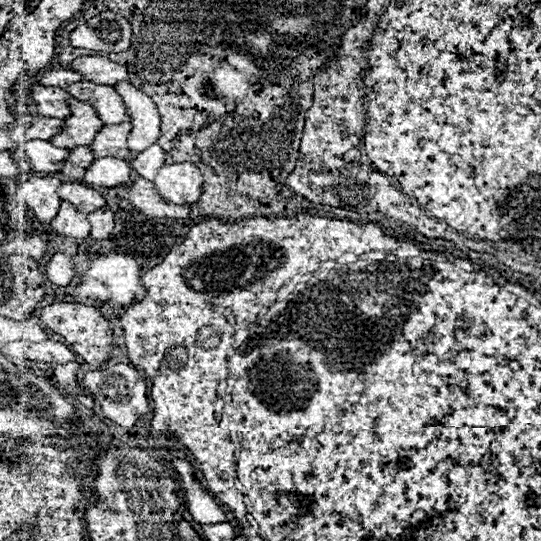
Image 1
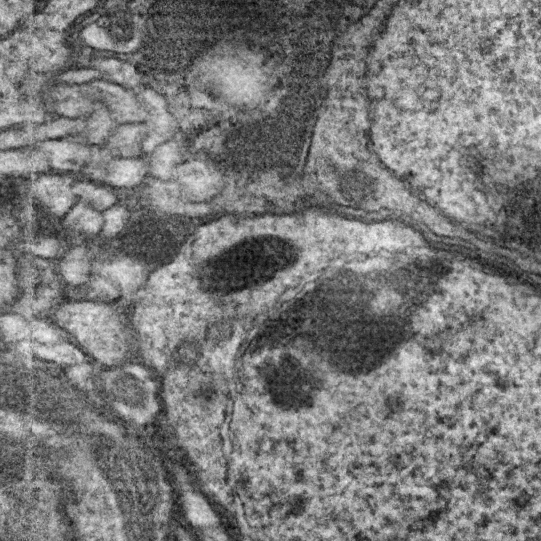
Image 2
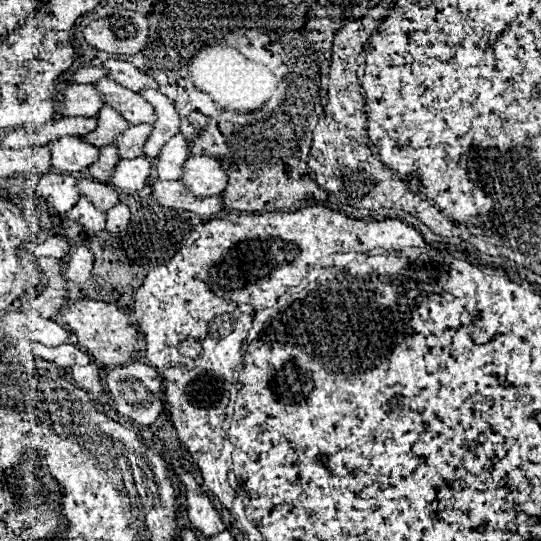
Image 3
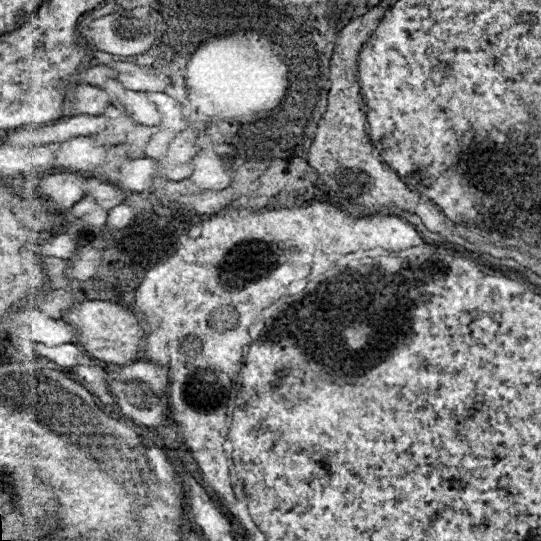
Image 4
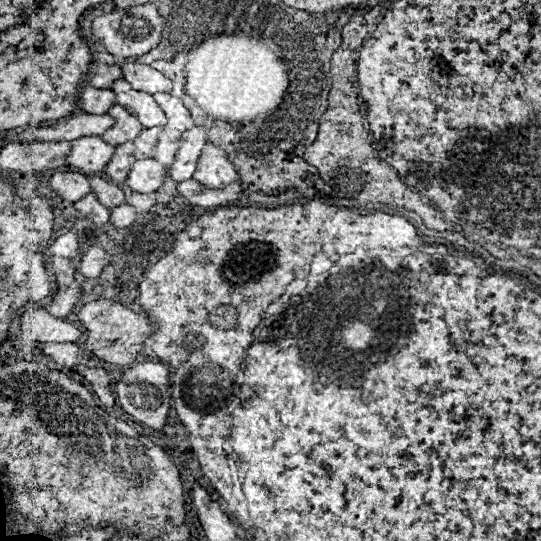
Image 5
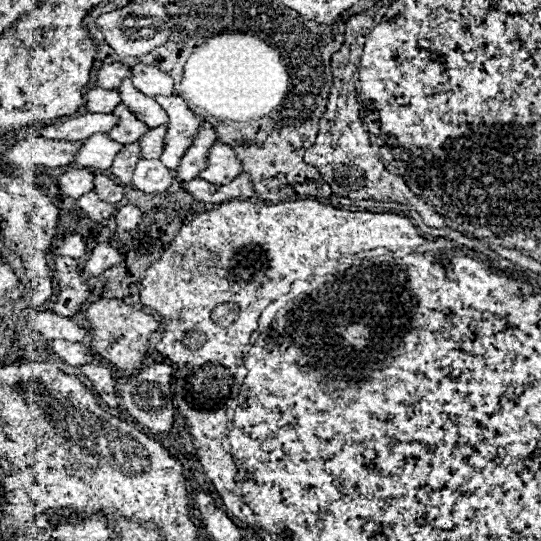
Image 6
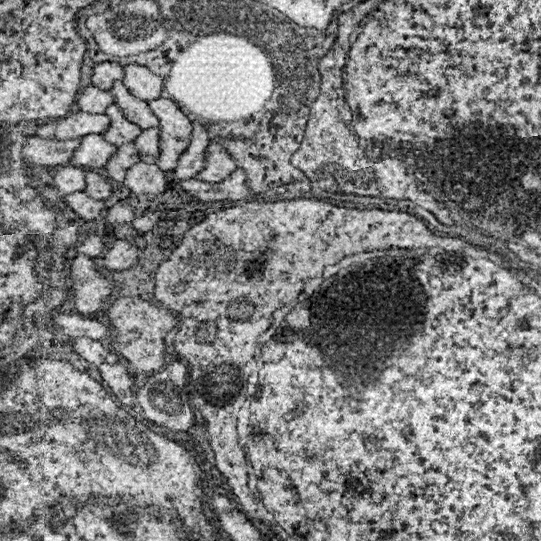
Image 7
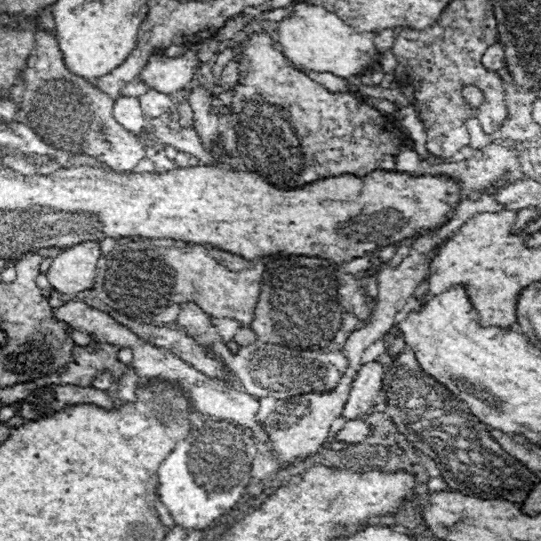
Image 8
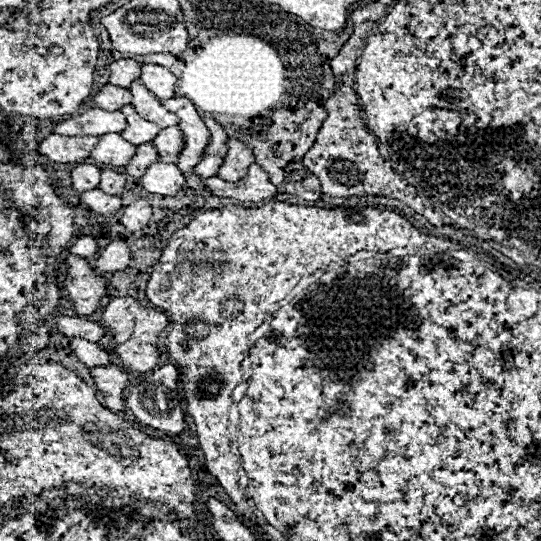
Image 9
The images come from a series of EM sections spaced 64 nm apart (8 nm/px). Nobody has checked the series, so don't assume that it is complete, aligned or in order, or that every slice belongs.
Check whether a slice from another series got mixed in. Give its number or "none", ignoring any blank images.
8

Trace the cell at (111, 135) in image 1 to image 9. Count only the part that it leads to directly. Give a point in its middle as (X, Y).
(169, 142)

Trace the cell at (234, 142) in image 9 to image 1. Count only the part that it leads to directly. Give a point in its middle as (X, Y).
(181, 184)

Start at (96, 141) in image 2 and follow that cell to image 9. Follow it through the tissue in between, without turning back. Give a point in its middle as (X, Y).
(141, 133)

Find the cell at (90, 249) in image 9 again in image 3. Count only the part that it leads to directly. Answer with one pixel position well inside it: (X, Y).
(59, 248)

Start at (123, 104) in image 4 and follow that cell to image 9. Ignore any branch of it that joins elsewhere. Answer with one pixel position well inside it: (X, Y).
(144, 103)

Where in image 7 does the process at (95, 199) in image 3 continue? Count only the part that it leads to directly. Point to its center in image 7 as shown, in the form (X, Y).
(97, 187)

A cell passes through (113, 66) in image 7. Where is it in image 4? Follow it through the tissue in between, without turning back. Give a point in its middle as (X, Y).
(98, 75)

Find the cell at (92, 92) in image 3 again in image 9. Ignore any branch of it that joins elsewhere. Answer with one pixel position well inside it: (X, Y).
(111, 98)

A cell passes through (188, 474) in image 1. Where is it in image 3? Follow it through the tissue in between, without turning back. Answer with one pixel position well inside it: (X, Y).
(202, 511)

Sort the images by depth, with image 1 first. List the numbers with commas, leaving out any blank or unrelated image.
1, 2, 3, 4, 5, 6, 7, 9

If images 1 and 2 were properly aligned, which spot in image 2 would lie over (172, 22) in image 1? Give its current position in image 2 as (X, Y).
(181, 21)

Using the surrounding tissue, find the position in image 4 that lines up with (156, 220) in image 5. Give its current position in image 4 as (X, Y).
(156, 220)

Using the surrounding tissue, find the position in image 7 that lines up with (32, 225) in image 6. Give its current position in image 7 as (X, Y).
(20, 226)

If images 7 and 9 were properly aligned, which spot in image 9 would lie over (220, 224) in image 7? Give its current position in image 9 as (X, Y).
(208, 225)

